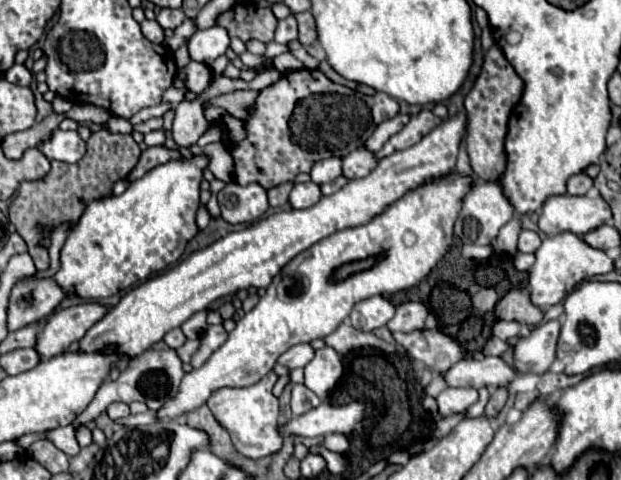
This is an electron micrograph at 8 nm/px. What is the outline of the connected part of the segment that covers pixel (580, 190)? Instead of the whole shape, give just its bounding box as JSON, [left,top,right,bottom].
[568,172,592,196]

